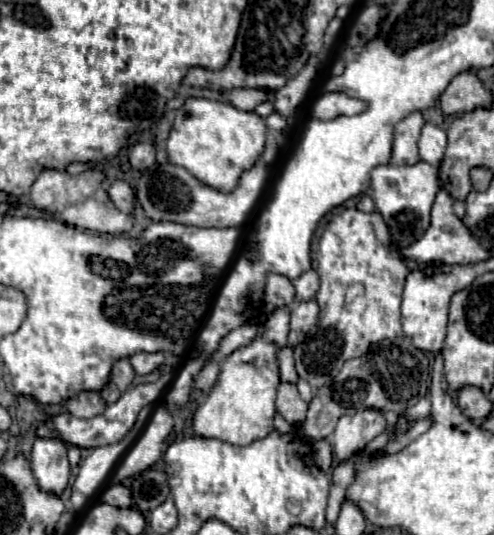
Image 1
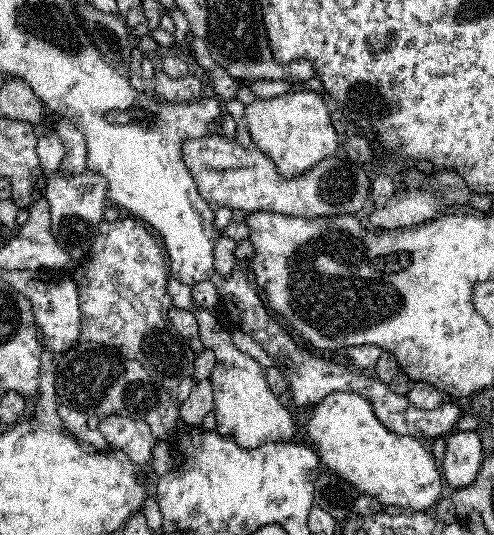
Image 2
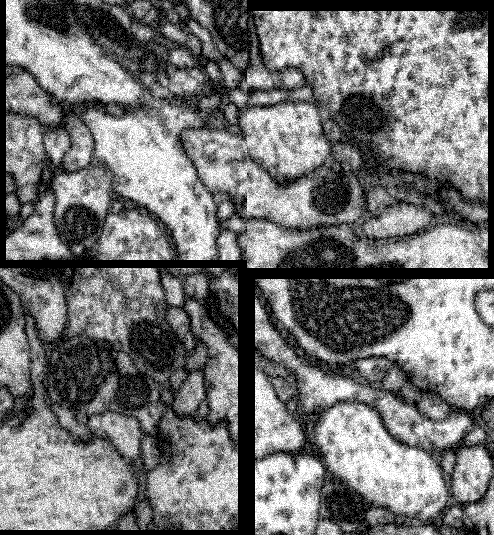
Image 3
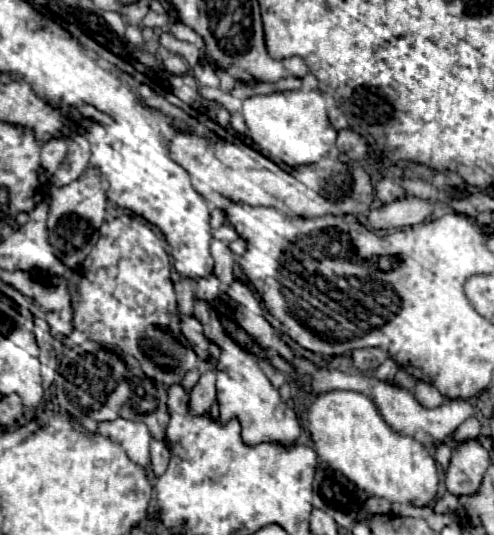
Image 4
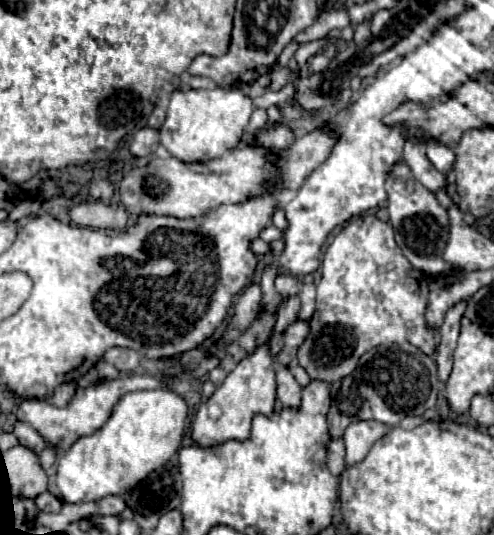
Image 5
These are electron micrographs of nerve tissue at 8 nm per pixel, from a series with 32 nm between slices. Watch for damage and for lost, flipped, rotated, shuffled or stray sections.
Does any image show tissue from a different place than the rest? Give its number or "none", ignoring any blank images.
none

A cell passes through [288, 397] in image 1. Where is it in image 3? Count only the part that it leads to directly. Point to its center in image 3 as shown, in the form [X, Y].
[188, 406]

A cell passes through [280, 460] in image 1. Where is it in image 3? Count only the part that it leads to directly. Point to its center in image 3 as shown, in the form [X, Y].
[206, 484]

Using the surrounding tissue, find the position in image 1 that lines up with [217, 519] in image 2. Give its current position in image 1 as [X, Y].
[269, 515]

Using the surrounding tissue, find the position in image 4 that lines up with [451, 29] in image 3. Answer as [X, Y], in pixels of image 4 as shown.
[458, 19]

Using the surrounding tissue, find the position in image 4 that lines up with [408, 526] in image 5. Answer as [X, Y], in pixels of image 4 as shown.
[85, 526]

